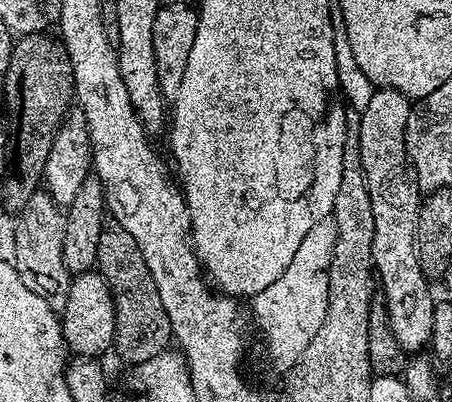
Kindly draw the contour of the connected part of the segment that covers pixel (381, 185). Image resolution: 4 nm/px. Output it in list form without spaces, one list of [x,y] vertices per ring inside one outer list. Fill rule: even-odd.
[[[374,88],[371,104],[360,113],[359,155],[363,159],[363,171],[367,179],[367,195],[371,195],[371,215],[375,217],[375,239],[373,240],[373,267],[379,289],[385,292],[384,312],[389,314],[389,326],[393,338],[401,344],[406,354],[417,355],[430,344],[432,335],[432,313],[435,296],[429,288],[430,282],[423,275],[417,258],[417,224],[423,200],[423,191],[417,186],[417,173],[407,155],[405,132],[411,112],[410,98],[404,97],[398,89]]]

